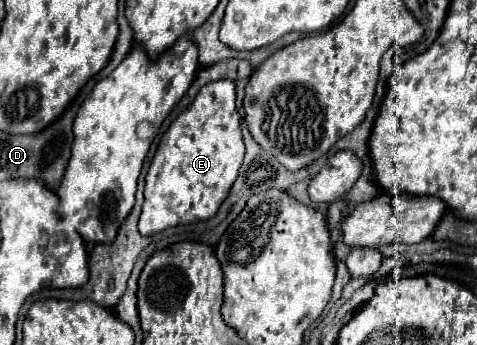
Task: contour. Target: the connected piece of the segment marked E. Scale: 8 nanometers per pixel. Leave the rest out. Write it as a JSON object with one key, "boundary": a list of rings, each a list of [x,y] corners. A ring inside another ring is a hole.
{"boundary":[[[215,81],[205,85],[159,141],[145,179],[145,203],[139,219],[141,233],[153,235],[181,223],[211,219],[217,213],[235,183],[243,161],[245,145],[239,125],[241,117],[235,109],[235,83]],[[209,133],[211,139],[207,139]],[[193,135],[199,137],[199,141],[177,141]]]}

